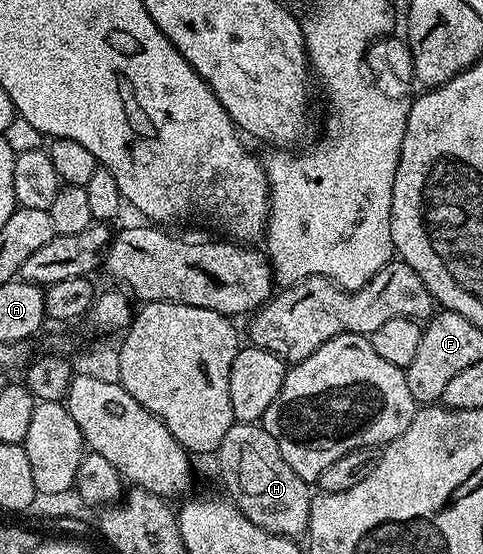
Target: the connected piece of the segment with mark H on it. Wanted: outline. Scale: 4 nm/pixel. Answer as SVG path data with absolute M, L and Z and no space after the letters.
M233 422L232 427L222 437L218 452L220 458L220 479L224 482L227 498L236 504L254 525L275 535L300 537L307 532L310 505L314 494L309 480L294 473L286 465L286 457L278 453L278 441L266 433L260 423Z

